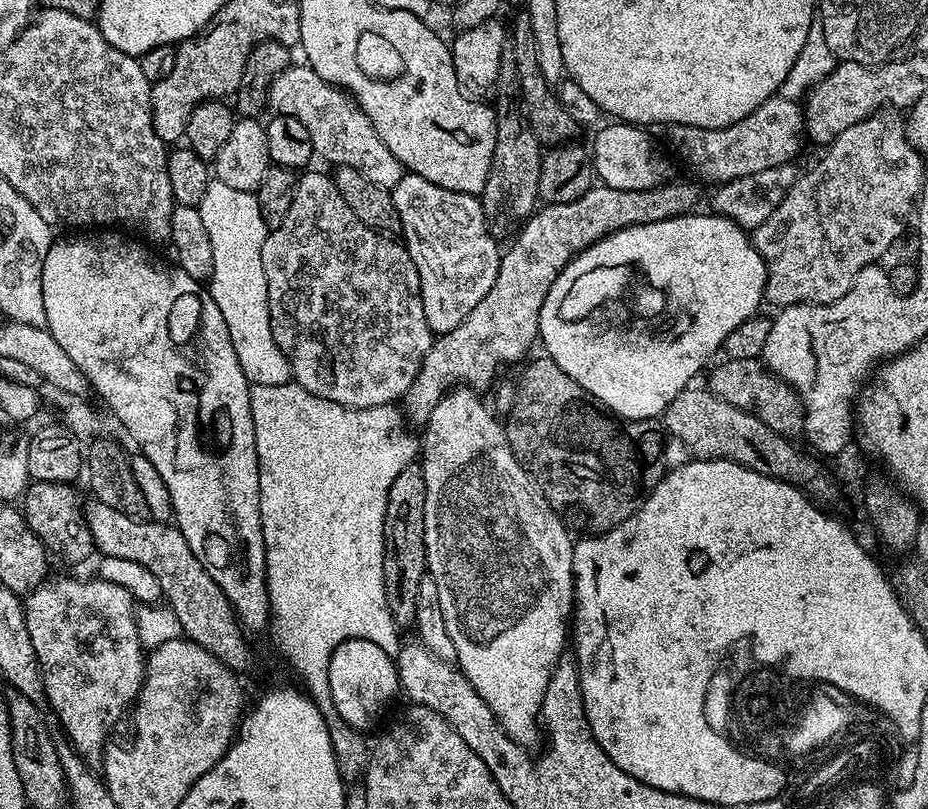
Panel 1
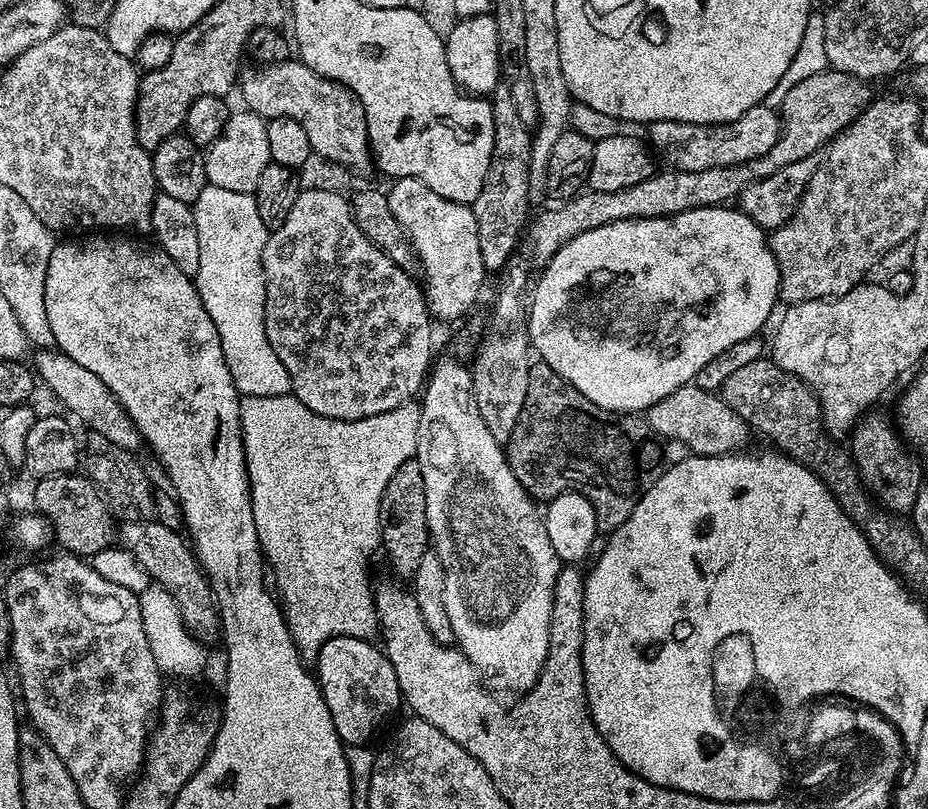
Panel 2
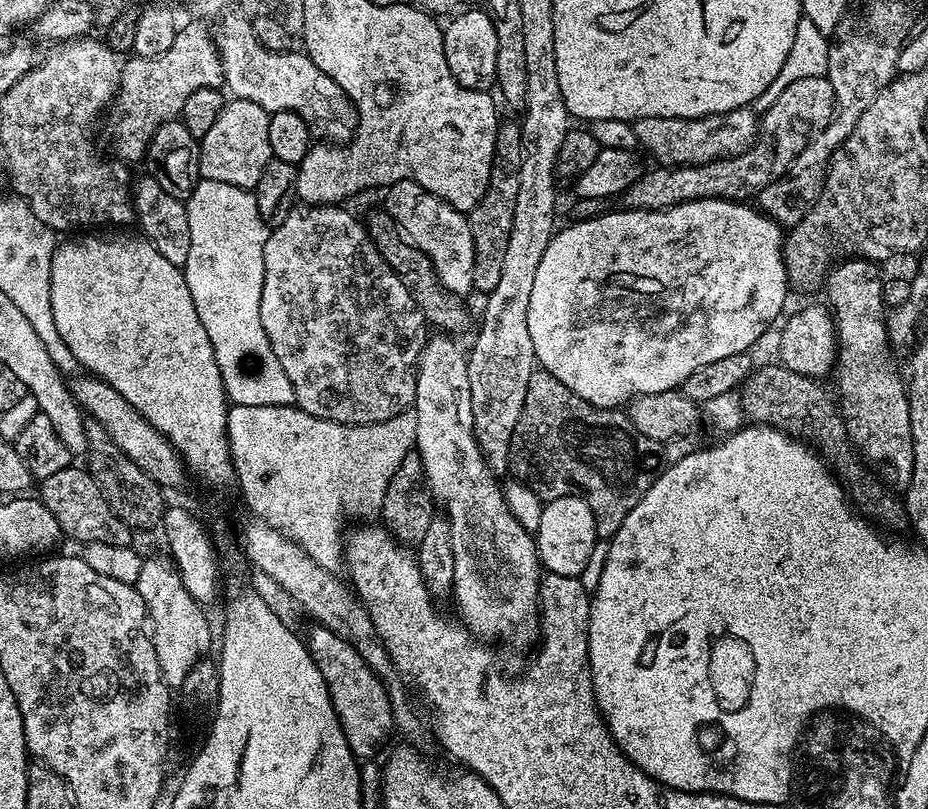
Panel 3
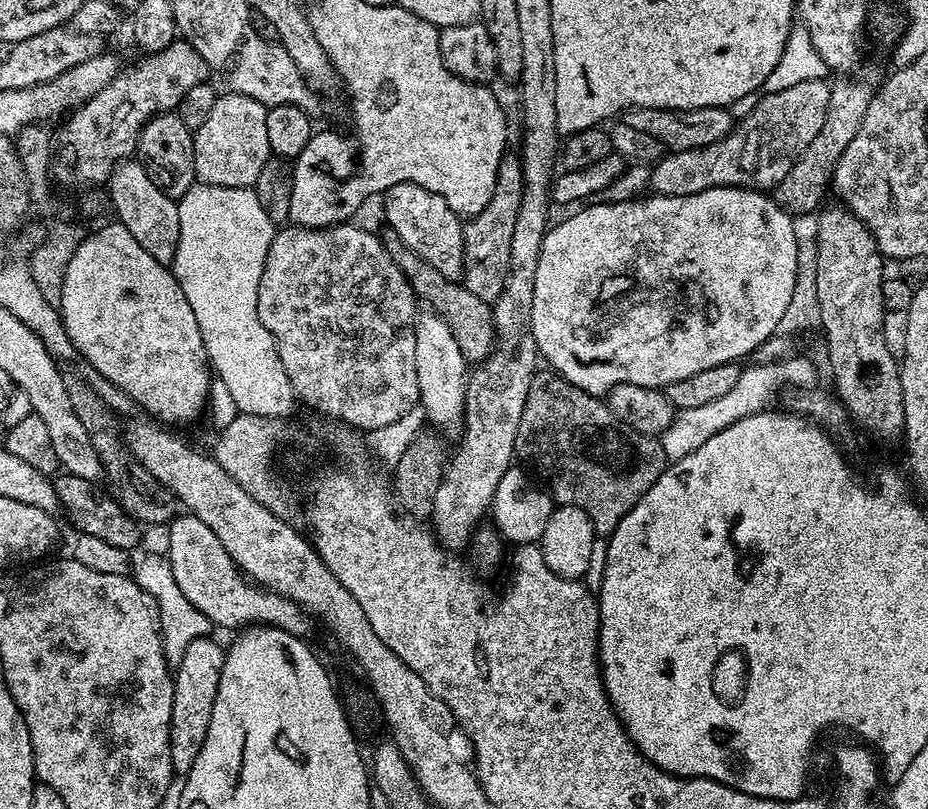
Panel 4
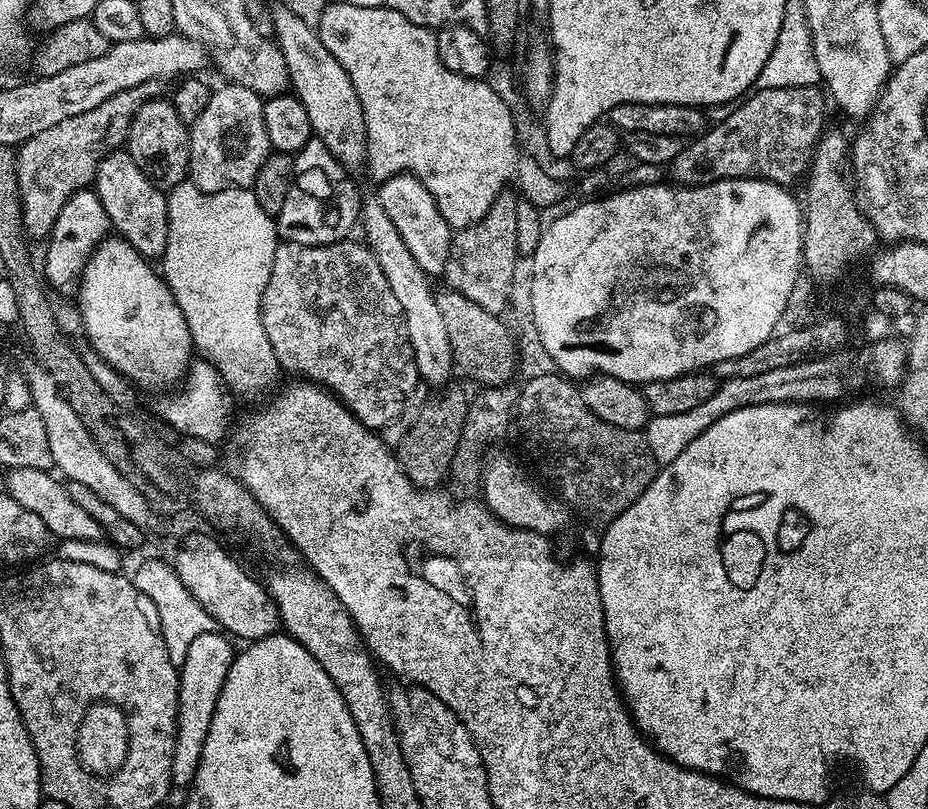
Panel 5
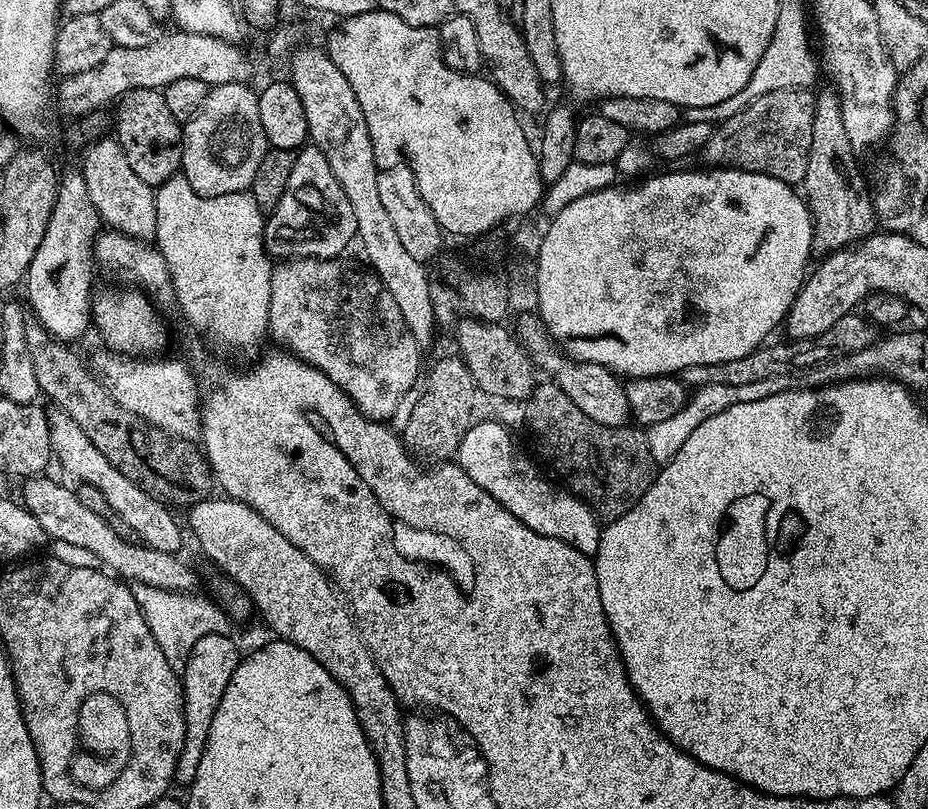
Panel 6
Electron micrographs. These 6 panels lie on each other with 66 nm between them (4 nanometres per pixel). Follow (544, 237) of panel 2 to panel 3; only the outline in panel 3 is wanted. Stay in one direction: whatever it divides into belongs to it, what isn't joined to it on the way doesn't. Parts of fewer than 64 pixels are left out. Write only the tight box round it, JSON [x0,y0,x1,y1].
[622,74,836,210]

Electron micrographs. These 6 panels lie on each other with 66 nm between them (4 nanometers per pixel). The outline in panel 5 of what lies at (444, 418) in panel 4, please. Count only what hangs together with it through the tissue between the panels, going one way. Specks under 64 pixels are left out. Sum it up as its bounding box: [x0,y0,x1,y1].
[362,199,454,384]

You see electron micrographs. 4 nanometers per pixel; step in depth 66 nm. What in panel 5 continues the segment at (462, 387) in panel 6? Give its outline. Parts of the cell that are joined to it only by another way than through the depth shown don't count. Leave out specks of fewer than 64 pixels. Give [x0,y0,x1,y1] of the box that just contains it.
[398,392,469,488]

